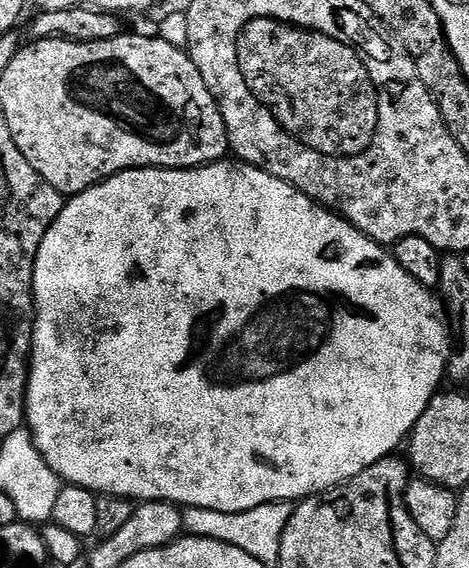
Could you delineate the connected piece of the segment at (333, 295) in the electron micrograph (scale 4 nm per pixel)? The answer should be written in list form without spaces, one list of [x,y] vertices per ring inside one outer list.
[[[220,161],[220,162],[218,162],[218,163],[208,163],[208,164],[207,164],[207,166],[206,166],[206,167],[189,167],[189,168],[186,168],[186,169],[172,169],[172,168],[169,168],[169,167],[134,167],[134,169],[133,169],[133,170],[131,170],[131,171],[123,171],[123,172],[121,172],[121,174],[120,174],[120,175],[114,175],[114,176],[113,176],[113,177],[109,177],[109,178],[108,178],[108,179],[104,179],[104,180],[103,180],[103,182],[102,182],[102,183],[99,183],[99,184],[98,184],[98,185],[96,185],[96,186],[95,186],[95,187],[90,187],[90,188],[89,188],[89,189],[88,189],[88,190],[87,190],[87,191],[82,191],[82,192],[81,192],[81,193],[80,193],[80,195],[72,195],[72,196],[70,196],[70,198],[68,198],[68,199],[67,199],[67,200],[66,200],[66,202],[64,202],[64,204],[63,204],[63,208],[62,208],[62,209],[61,209],[61,213],[60,213],[60,214],[59,214],[59,216],[57,216],[57,218],[56,218],[56,219],[55,219],[55,220],[54,220],[54,221],[53,221],[53,225],[52,225],[52,226],[51,226],[51,228],[50,228],[50,229],[49,229],[49,233],[45,233],[45,237],[44,237],[44,238],[43,238],[43,240],[42,240],[42,241],[41,241],[41,249],[40,249],[40,250],[39,250],[39,252],[38,252],[38,253],[37,253],[37,261],[36,261],[36,262],[35,262],[35,272],[34,272],[34,273],[33,273],[33,326],[32,326],[32,328],[31,328],[31,357],[30,357],[30,360],[29,360],[29,370],[28,370],[28,373],[27,373],[27,405],[26,405],[26,408],[25,408],[25,423],[26,423],[26,426],[27,426],[27,427],[28,427],[28,428],[29,428],[29,430],[30,430],[30,432],[31,432],[31,440],[32,440],[32,441],[33,441],[33,442],[34,442],[34,443],[35,443],[35,444],[36,444],[36,445],[37,445],[37,449],[38,449],[38,450],[39,450],[39,452],[40,452],[40,453],[41,453],[41,457],[42,457],[42,458],[43,458],[43,460],[45,460],[45,461],[46,461],[46,462],[47,462],[47,464],[48,464],[48,465],[49,465],[49,469],[51,469],[51,470],[52,470],[52,471],[53,471],[53,473],[54,473],[54,474],[55,474],[55,475],[57,475],[57,476],[59,476],[59,478],[60,478],[60,480],[62,480],[62,482],[63,482],[63,483],[64,483],[64,484],[67,484],[67,485],[70,485],[70,486],[73,486],[73,487],[83,487],[83,488],[84,488],[84,489],[85,489],[85,490],[87,490],[87,491],[93,491],[93,492],[95,492],[95,494],[96,494],[96,496],[99,496],[99,497],[114,497],[114,498],[116,498],[116,499],[125,499],[125,500],[128,500],[128,501],[150,501],[150,502],[152,502],[152,503],[173,503],[173,504],[176,504],[176,505],[178,505],[178,506],[179,506],[179,507],[180,507],[180,508],[183,508],[183,509],[188,509],[188,508],[187,508],[187,507],[196,507],[196,509],[197,509],[197,510],[199,510],[199,511],[215,511],[215,512],[214,512],[214,514],[215,514],[215,515],[216,515],[216,516],[221,516],[221,515],[240,515],[240,514],[241,514],[241,513],[245,513],[245,512],[246,512],[246,511],[248,511],[248,510],[249,510],[249,509],[257,509],[257,508],[258,508],[258,507],[261,507],[261,506],[263,506],[263,505],[265,505],[265,504],[266,504],[266,503],[291,503],[291,502],[292,502],[292,501],[302,501],[302,500],[304,500],[304,499],[309,499],[309,498],[312,498],[312,497],[319,497],[319,496],[322,496],[322,495],[323,495],[323,494],[324,494],[324,493],[326,493],[326,492],[328,492],[328,491],[330,491],[330,490],[331,490],[331,488],[332,488],[332,487],[339,487],[339,486],[340,486],[340,485],[341,485],[341,484],[342,484],[342,483],[348,483],[348,482],[349,482],[349,480],[351,480],[351,479],[352,479],[352,478],[353,478],[353,477],[357,477],[357,476],[358,476],[358,475],[360,475],[360,473],[361,473],[361,472],[363,472],[363,471],[364,471],[364,470],[365,470],[365,468],[367,468],[367,467],[371,467],[371,466],[372,466],[372,465],[373,465],[373,464],[374,464],[374,463],[376,463],[376,462],[377,462],[377,461],[381,461],[381,460],[382,460],[382,459],[386,459],[386,458],[388,458],[388,457],[391,457],[391,456],[394,456],[394,455],[395,455],[395,454],[396,454],[396,452],[398,452],[398,451],[395,451],[395,450],[397,450],[397,449],[398,449],[398,447],[399,447],[399,446],[401,446],[401,445],[402,445],[402,443],[403,443],[403,446],[404,446],[404,443],[405,443],[405,440],[406,440],[406,439],[407,439],[407,438],[408,438],[408,436],[410,436],[410,433],[411,433],[411,431],[412,431],[412,429],[413,429],[413,428],[414,428],[414,427],[415,427],[415,426],[416,426],[416,425],[417,425],[417,421],[418,421],[418,420],[419,420],[419,418],[420,418],[420,417],[421,417],[421,413],[425,413],[425,409],[426,409],[426,408],[427,408],[427,406],[428,406],[428,405],[429,405],[429,404],[431,404],[431,399],[432,399],[432,397],[433,397],[433,396],[435,396],[435,395],[436,395],[436,394],[437,394],[437,392],[438,392],[438,391],[439,391],[439,390],[440,390],[440,387],[439,387],[439,382],[441,382],[441,381],[442,381],[442,379],[445,379],[445,372],[446,372],[446,370],[447,370],[447,357],[448,357],[448,354],[449,354],[449,336],[448,336],[448,333],[447,333],[447,328],[446,328],[446,326],[445,326],[445,323],[444,323],[444,320],[443,320],[443,319],[442,319],[442,318],[441,318],[441,315],[440,315],[440,312],[439,312],[439,311],[438,311],[438,310],[437,310],[437,303],[436,303],[436,300],[435,300],[435,299],[434,299],[434,298],[433,298],[433,295],[432,295],[432,292],[431,292],[431,291],[430,291],[430,290],[427,290],[427,289],[426,289],[426,288],[422,288],[422,287],[420,287],[420,286],[419,286],[419,284],[418,284],[418,283],[415,283],[415,282],[414,282],[414,281],[413,281],[413,280],[412,280],[412,279],[411,279],[411,278],[409,278],[409,277],[408,277],[408,276],[407,276],[407,275],[406,275],[406,274],[404,274],[404,272],[403,272],[403,270],[401,270],[401,268],[399,268],[399,266],[398,266],[398,265],[397,265],[397,261],[396,261],[396,260],[395,260],[395,258],[393,258],[393,257],[392,257],[392,256],[391,256],[391,255],[390,255],[390,254],[388,254],[388,252],[387,252],[387,255],[386,255],[386,253],[385,253],[385,252],[383,252],[383,251],[386,251],[386,250],[384,250],[384,248],[383,248],[383,247],[382,247],[382,246],[380,246],[380,244],[378,244],[378,243],[375,243],[375,242],[374,242],[374,241],[372,241],[372,240],[371,240],[371,239],[366,239],[366,238],[365,238],[365,236],[363,236],[363,234],[361,234],[361,233],[360,233],[360,231],[359,231],[359,230],[357,230],[357,229],[356,229],[356,228],[355,228],[355,227],[353,227],[353,226],[351,226],[351,224],[350,224],[350,223],[348,223],[348,222],[347,222],[347,220],[346,220],[346,219],[341,219],[341,218],[339,218],[339,216],[338,216],[338,215],[336,215],[336,214],[334,214],[334,213],[332,213],[332,212],[330,212],[330,211],[328,211],[328,210],[327,210],[327,208],[325,208],[325,207],[321,207],[321,206],[318,206],[318,205],[317,205],[317,204],[316,204],[316,203],[314,203],[314,202],[313,202],[313,201],[312,201],[312,199],[311,199],[311,198],[310,198],[310,197],[308,197],[308,196],[307,196],[307,195],[302,195],[302,194],[301,194],[301,193],[300,193],[300,191],[298,191],[298,190],[297,190],[297,188],[296,188],[296,187],[290,187],[290,185],[288,185],[288,184],[287,184],[287,183],[286,183],[286,182],[285,182],[285,181],[281,181],[281,180],[280,180],[280,179],[278,179],[278,178],[277,178],[277,177],[273,177],[273,176],[272,176],[272,175],[271,175],[271,174],[269,174],[269,172],[268,172],[268,171],[263,171],[263,170],[261,170],[261,168],[260,168],[260,167],[249,167],[249,166],[247,166],[247,164],[245,164],[245,163],[240,163],[240,162],[238,162],[238,161],[230,161],[230,162],[231,162],[231,163],[227,163],[227,162],[228,162],[228,161]]]

